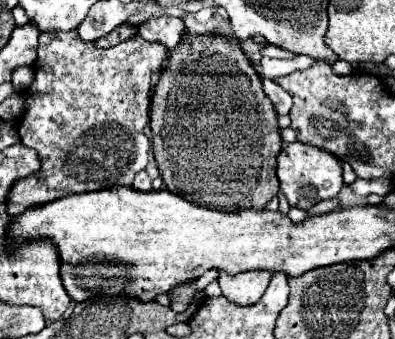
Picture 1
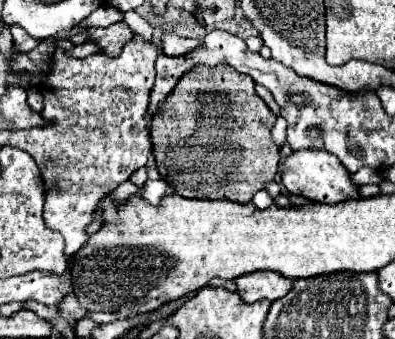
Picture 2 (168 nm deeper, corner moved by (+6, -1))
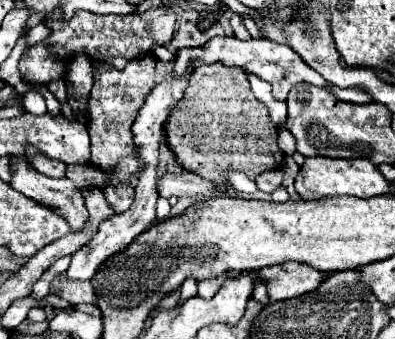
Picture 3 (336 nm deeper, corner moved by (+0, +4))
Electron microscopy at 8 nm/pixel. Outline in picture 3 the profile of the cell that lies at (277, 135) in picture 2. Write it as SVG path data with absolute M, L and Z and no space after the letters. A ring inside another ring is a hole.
M282 129L279 130L278 133L278 146L281 151L284 151L285 156L291 156L292 153L296 152L296 139L288 131L288 129Z

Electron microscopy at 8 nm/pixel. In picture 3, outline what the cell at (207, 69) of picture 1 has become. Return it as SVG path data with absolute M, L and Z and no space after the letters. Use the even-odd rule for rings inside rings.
M222 63L200 65L192 71L184 97L176 103L176 107L172 109L168 123L166 123L166 139L170 143L170 149L178 157L178 163L186 171L192 171L192 173L204 177L206 181L210 181L214 185L222 185L222 187L228 187L228 181L224 175L230 169L244 171L248 177L254 179L256 175L260 175L264 171L280 167L284 161L284 153L280 149L272 147L270 153L258 153L254 149L244 149L240 153L240 145L244 145L244 141L276 141L276 137L278 137L278 127L272 123L272 119L268 115L268 107L254 97L250 83L246 79L246 71L240 67L226 67Z

